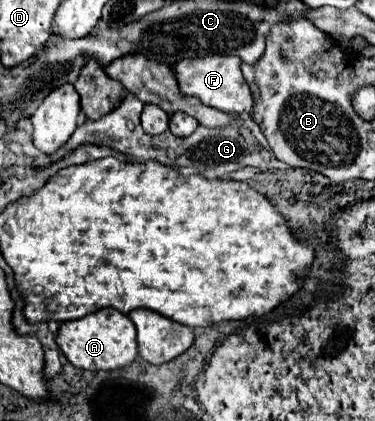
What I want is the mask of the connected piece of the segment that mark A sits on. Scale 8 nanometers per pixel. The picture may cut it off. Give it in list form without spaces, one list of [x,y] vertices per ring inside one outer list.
[[[100,309],[92,315],[60,323],[56,343],[58,343],[58,349],[66,355],[66,359],[74,367],[92,369],[92,371],[112,371],[112,369],[128,367],[138,355],[136,329],[132,327],[132,321],[128,319],[128,315],[116,309]]]

